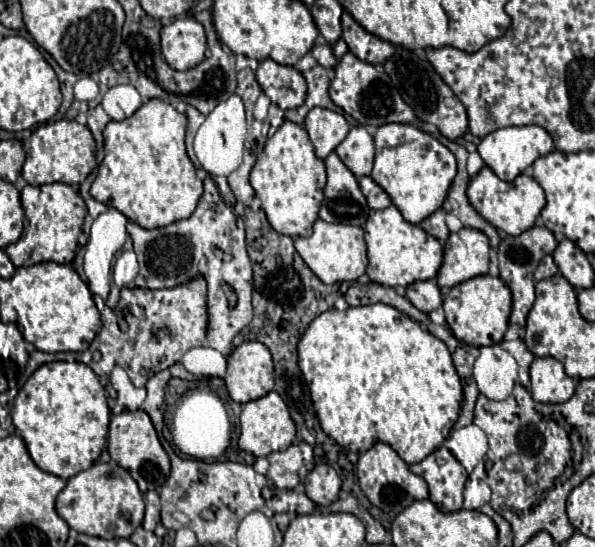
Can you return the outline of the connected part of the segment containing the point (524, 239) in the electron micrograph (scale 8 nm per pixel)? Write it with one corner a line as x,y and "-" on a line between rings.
532,226
524,230
518,236
502,236
498,244
498,266
500,266
500,278
508,284
512,290
512,314
510,322
512,324
522,324
526,322
526,316
534,304
534,270
540,264
540,260
546,254
552,254
558,246
556,236
544,228
544,226

